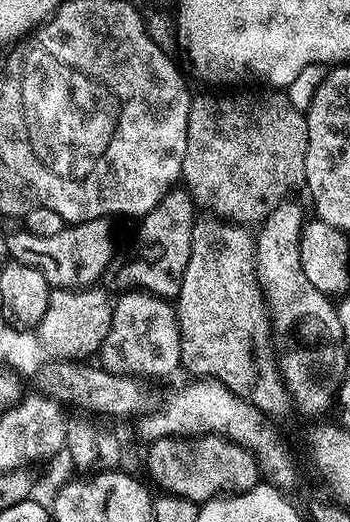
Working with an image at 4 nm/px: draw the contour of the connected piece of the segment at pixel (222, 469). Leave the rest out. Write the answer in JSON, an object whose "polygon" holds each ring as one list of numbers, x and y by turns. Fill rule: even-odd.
{"polygon":[[202,433,199,437,159,437,152,444,145,457,148,480,154,486,157,484,162,494,171,497,204,503,222,495,251,491,263,477,250,449,216,433]]}

